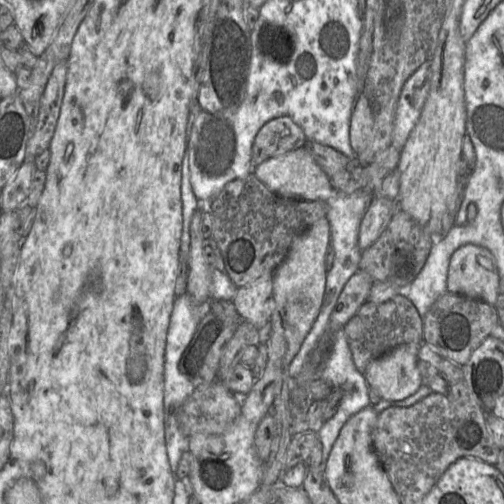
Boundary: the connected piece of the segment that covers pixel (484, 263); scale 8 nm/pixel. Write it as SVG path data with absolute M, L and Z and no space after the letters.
M466 244L453 253L448 268L447 292L495 305L499 285L496 259L487 248Z

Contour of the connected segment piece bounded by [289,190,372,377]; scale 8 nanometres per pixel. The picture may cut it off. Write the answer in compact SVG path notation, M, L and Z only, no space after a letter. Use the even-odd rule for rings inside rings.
M360 190L350 194L335 192L335 194L326 201L326 218L330 225L331 249L334 252L334 260L331 269L326 274L324 297L318 315L309 333L303 340L298 353L289 365L289 376L291 377L295 377L300 373L309 353L316 347L320 337L326 331L330 315L345 284L350 277L359 270L362 251L358 245L358 233L361 220L371 200L372 198L369 194Z

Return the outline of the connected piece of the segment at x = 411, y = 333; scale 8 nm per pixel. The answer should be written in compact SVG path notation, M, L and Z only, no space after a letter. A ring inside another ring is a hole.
M397 294L385 303L365 302L346 323L342 331L347 336L354 365L364 374L374 359L402 344L423 343L423 323L414 304L404 295Z

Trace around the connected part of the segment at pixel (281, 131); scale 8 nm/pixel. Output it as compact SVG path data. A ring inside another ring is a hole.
M289 116L268 121L259 130L253 142L253 170L265 160L302 147L306 142L307 138L302 128Z

